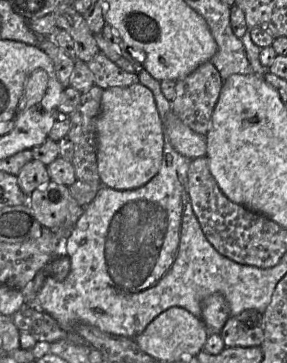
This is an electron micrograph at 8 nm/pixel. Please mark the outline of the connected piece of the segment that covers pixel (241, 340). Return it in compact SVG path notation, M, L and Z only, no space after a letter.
M247 309L230 316L220 333L225 347L257 347L264 339L263 314Z

